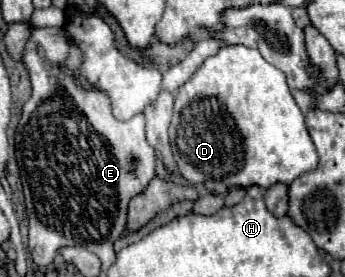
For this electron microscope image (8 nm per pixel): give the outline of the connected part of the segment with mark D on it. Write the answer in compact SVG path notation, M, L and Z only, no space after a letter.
M224 46L218 54L210 56L182 88L178 88L170 142L180 174L194 184L222 180L228 186L248 188L258 184L268 188L276 182L292 184L298 176L316 170L318 166L318 154L308 134L306 118L288 88L286 74L266 62L256 48L246 46Z

